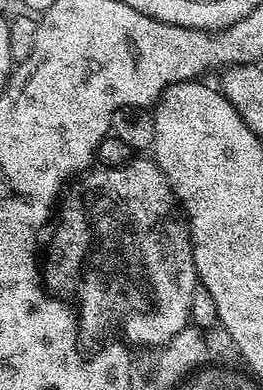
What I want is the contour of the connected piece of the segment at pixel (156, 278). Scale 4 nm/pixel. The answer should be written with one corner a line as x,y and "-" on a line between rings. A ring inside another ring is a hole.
132,157
124,166
88,169
64,189
57,203
54,226
47,259
41,262
41,277
50,293
73,304
80,335
116,330
120,334
116,335
132,347
157,348
166,345
192,321
191,286
199,282
199,274
195,271
191,231
165,172
150,157

